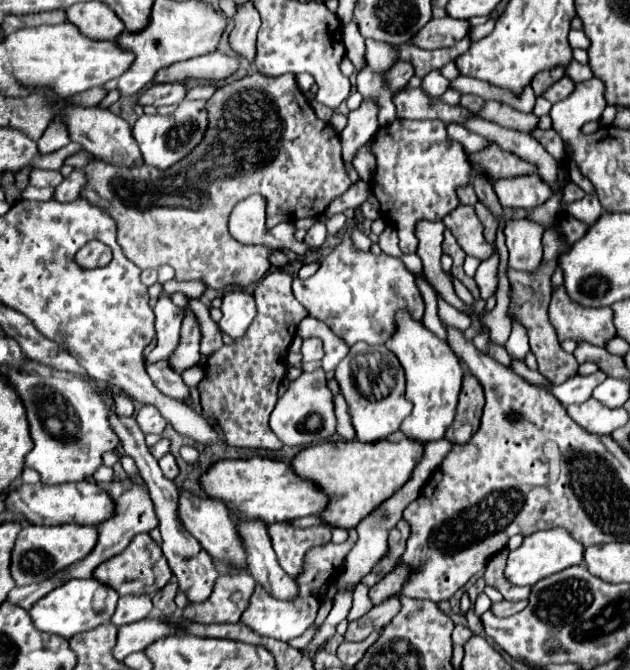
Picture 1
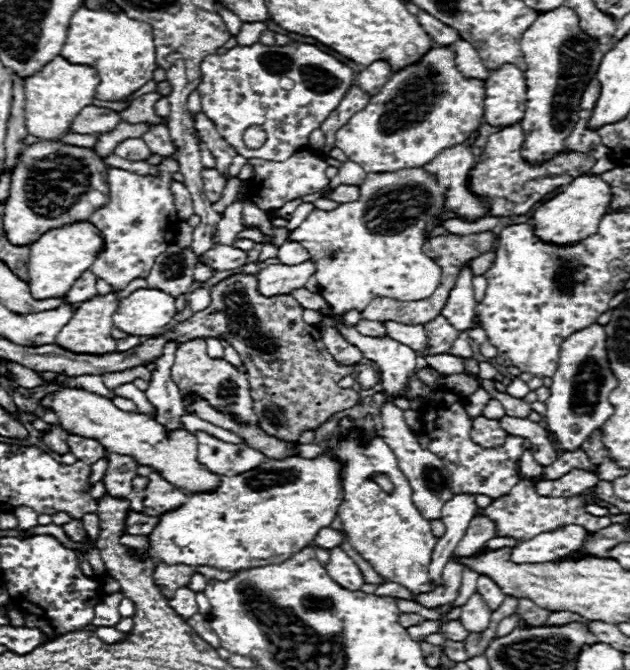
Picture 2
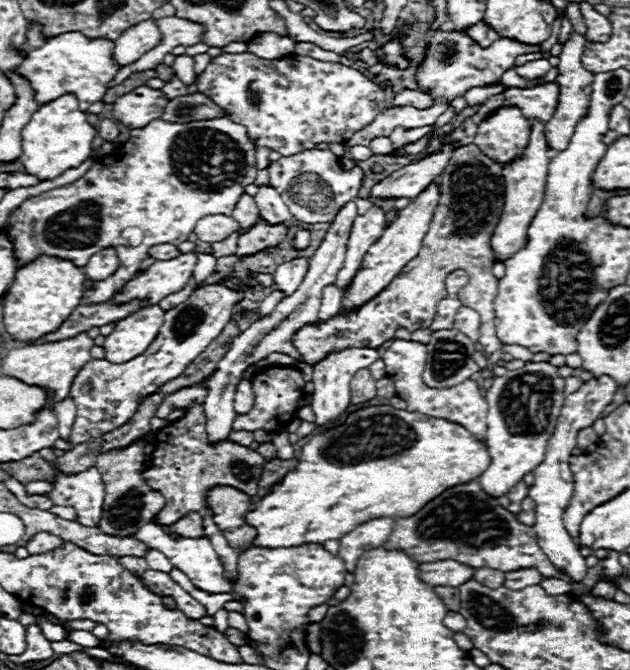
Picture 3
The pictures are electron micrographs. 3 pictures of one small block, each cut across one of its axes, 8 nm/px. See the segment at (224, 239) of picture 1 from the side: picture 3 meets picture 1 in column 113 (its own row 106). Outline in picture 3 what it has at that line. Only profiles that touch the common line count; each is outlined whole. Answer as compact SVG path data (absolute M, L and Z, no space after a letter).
M186 94L170 100L160 116L166 122L194 122L194 120L210 120L224 116L224 110L210 102L204 94Z

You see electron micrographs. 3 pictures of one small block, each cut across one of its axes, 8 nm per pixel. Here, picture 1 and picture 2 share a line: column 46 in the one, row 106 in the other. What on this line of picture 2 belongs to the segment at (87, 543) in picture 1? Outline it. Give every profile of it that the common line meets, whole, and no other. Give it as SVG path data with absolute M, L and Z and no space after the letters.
M560 6L552 12L538 14L536 22L522 36L522 52L526 60L526 112L520 122L524 128L522 154L530 164L540 164L562 152L564 138L570 136L578 122L580 96L588 82L596 76L596 68L604 56L590 36L580 32L578 16Z

